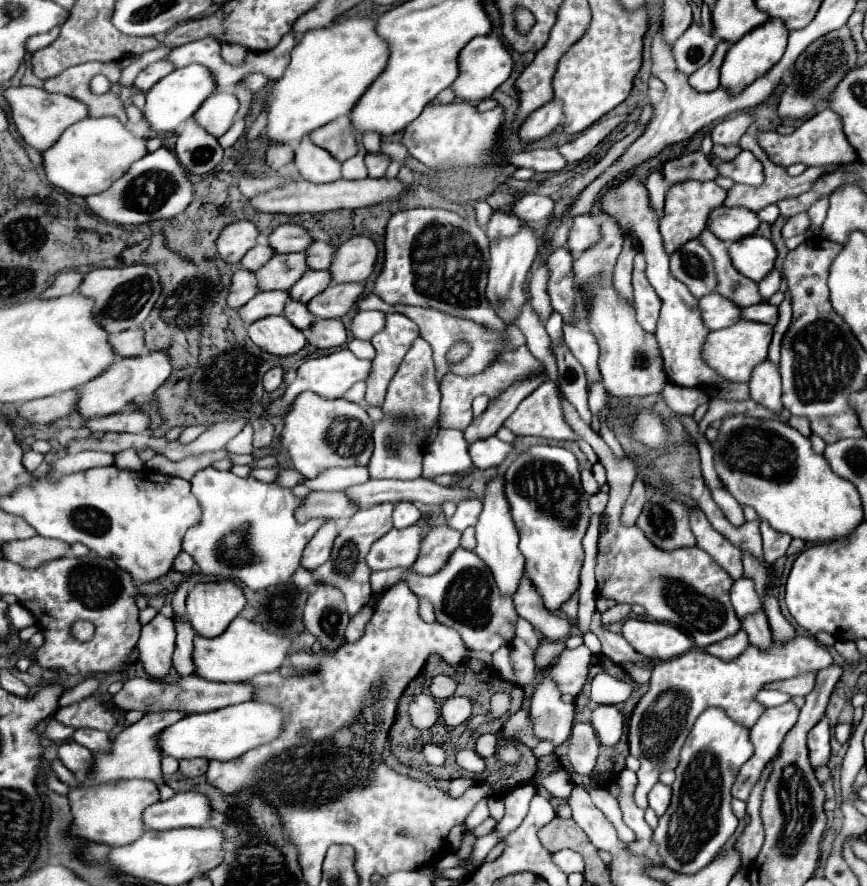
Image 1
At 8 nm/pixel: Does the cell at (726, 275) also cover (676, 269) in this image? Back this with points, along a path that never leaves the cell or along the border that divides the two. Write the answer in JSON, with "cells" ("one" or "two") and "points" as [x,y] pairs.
{"cells":"two","points":[[699,238],[700,244],[703,244],[708,249],[708,252],[712,255],[714,270],[718,281],[716,292]]}

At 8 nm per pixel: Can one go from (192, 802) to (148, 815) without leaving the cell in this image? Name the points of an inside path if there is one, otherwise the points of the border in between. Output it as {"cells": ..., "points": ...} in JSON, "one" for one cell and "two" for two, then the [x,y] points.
{"cells":"one","points":[[148,813]]}

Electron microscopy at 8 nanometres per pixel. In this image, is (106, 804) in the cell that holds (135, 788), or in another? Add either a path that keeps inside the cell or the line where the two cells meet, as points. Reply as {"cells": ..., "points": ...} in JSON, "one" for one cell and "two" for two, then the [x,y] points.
{"cells":"one","points":[[120,800]]}

